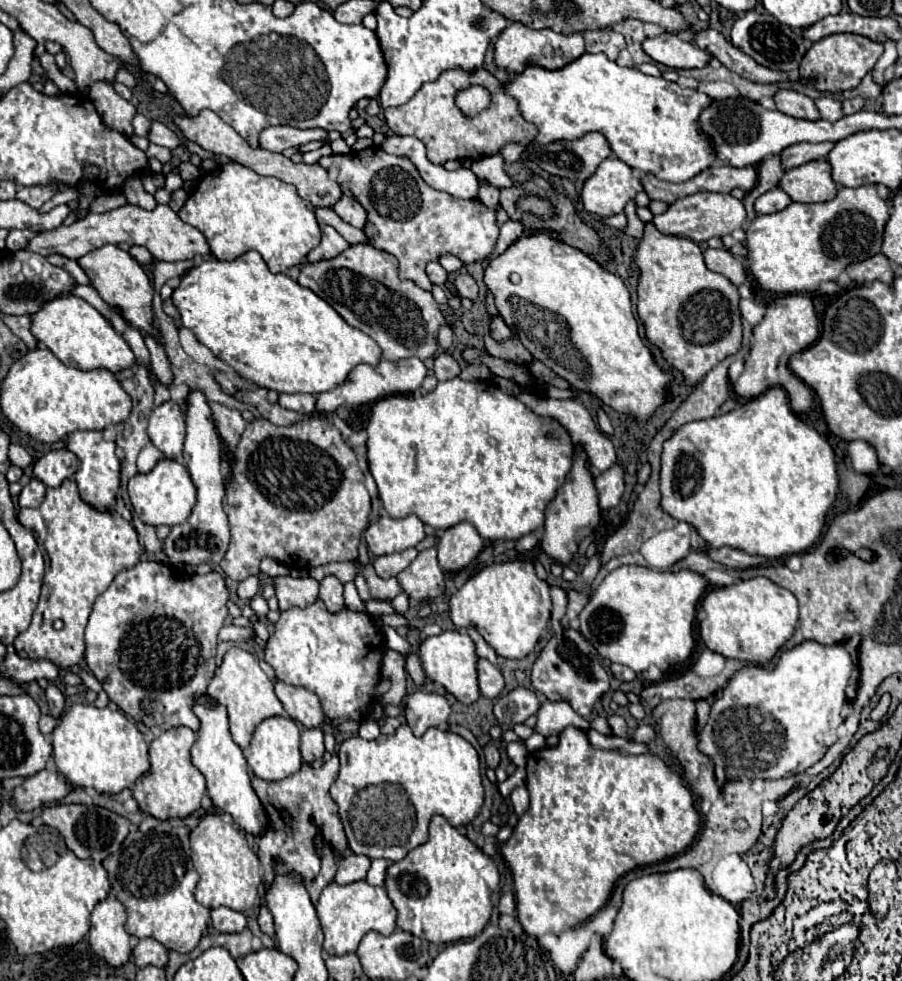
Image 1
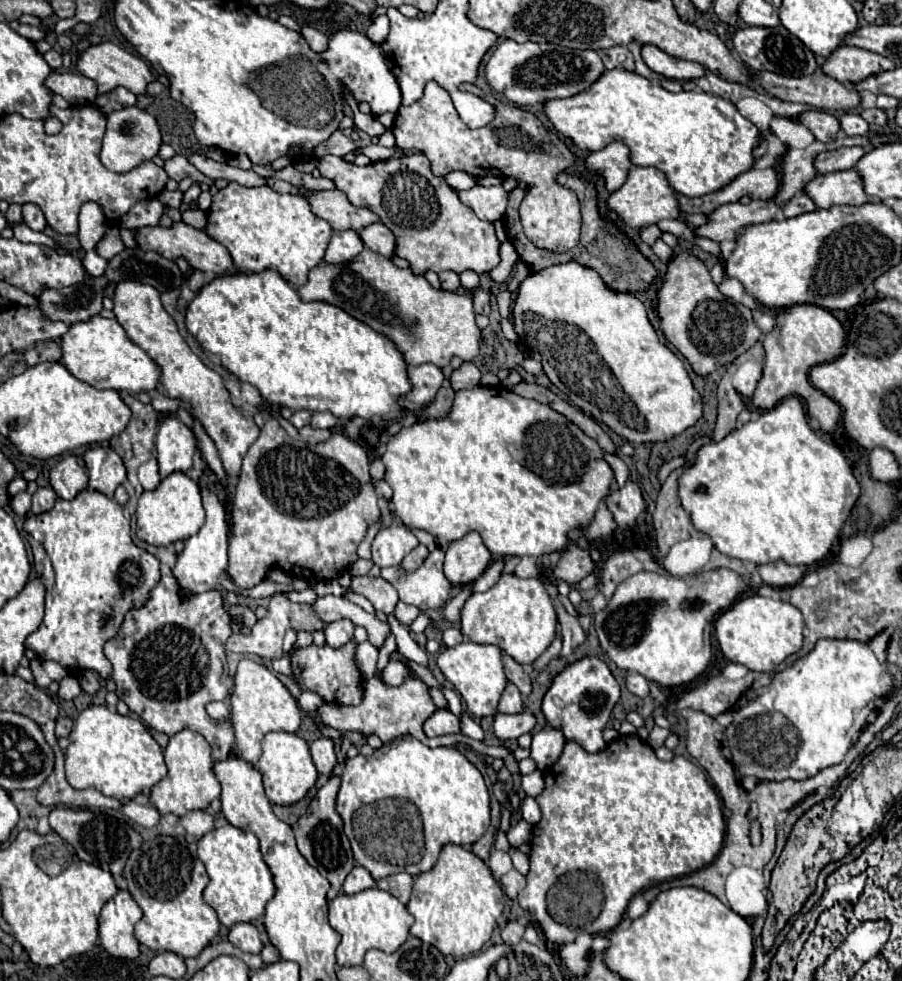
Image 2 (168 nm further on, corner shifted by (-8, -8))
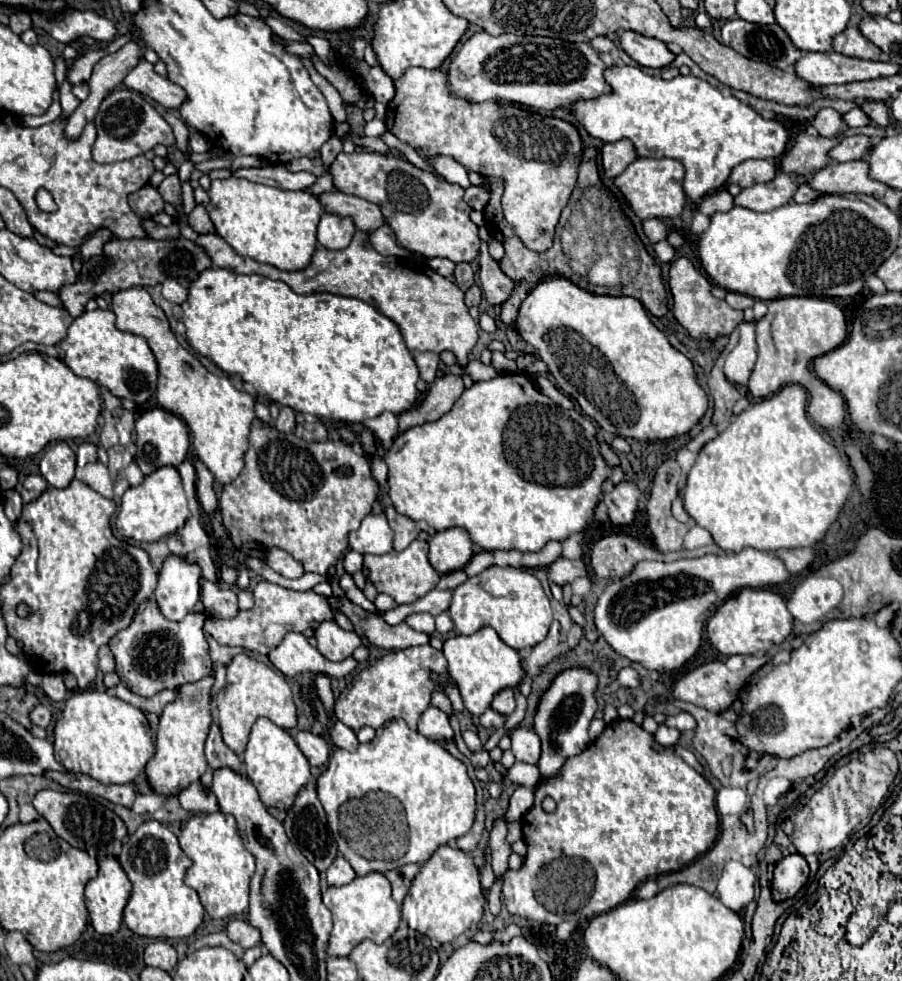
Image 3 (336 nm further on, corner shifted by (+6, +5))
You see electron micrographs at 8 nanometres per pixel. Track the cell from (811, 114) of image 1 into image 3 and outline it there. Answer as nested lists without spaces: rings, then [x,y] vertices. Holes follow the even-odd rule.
[[[824,108],[818,112],[818,116],[810,122],[822,136],[826,138],[836,138],[842,128],[844,128],[844,120],[842,120],[842,114],[838,114],[836,110],[832,108]]]

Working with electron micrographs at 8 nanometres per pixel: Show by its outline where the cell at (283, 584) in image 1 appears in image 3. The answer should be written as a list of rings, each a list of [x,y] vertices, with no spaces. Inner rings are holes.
[[[330,598],[330,606],[342,610],[354,622],[354,632],[358,636],[368,636],[368,640],[374,646],[386,650],[404,650],[430,642],[428,634],[416,632],[404,622],[398,626],[388,626],[380,616],[362,610],[360,606],[352,604],[348,598]]]

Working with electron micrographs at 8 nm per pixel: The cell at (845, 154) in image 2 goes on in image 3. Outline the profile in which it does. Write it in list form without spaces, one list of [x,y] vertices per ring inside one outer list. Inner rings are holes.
[[[852,136],[852,138],[842,138],[840,144],[830,150],[830,156],[836,162],[850,162],[866,158],[870,150],[872,150],[872,140],[868,136]]]

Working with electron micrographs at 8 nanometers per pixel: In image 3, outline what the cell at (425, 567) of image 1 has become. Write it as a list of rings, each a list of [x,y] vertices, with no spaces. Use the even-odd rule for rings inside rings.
[[[414,540],[406,550],[402,552],[388,552],[382,556],[364,554],[364,566],[368,568],[368,580],[374,584],[374,588],[382,594],[388,594],[396,600],[396,604],[410,604],[422,596],[426,596],[440,580],[440,574],[430,566],[428,562],[428,542]]]

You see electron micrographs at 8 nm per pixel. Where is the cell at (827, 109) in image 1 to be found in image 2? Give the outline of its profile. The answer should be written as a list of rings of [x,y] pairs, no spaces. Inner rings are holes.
[[[844,113],[840,117],[840,127],[846,135],[866,135],[868,133],[868,123],[856,113]]]

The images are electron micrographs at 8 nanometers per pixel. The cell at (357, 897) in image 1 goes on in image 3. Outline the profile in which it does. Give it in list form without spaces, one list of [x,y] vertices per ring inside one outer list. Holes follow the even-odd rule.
[[[372,872],[362,878],[354,878],[346,886],[330,886],[324,892],[324,904],[332,912],[334,928],[328,944],[328,956],[348,956],[356,944],[370,938],[376,944],[384,944],[398,928],[402,920],[400,906],[392,898],[392,886],[390,880],[380,874]]]

